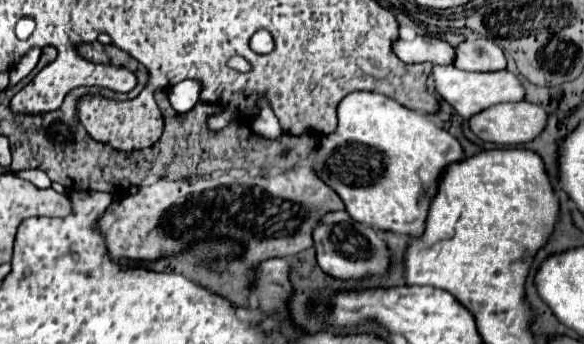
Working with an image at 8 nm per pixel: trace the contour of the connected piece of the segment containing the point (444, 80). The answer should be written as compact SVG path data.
M433 67L433 77L437 83L437 93L451 103L457 113L463 119L471 119L475 117L475 113L481 113L483 109L489 109L491 105L499 105L499 103L515 103L515 101L523 101L525 99L525 89L521 85L521 81L517 79L517 75L509 73L509 71L497 71L497 73L467 73L455 67Z

